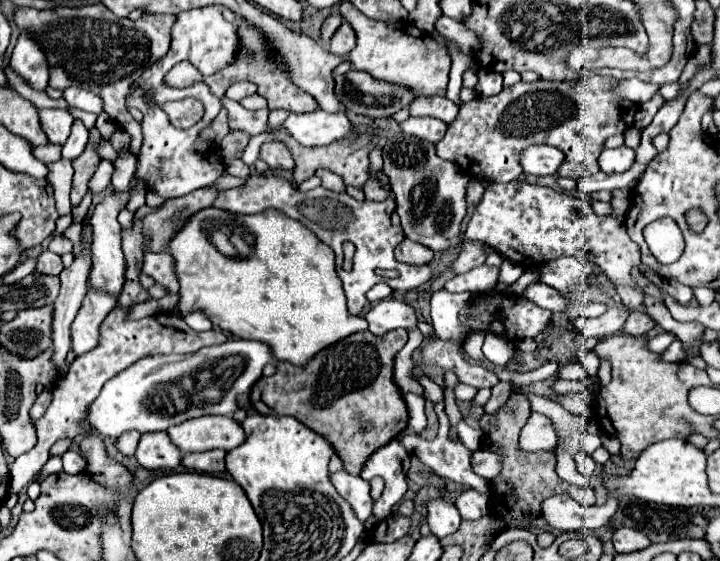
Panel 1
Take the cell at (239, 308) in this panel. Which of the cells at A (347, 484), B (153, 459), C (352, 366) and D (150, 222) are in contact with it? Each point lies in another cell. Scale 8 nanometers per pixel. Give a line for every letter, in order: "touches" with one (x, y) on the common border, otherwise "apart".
A: apart
B: apart
C: touches (321, 348)
D: touches (185, 223)

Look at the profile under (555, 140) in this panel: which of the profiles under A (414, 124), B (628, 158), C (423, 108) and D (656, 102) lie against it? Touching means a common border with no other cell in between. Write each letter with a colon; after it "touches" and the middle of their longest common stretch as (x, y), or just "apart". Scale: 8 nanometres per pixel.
A: touches (442, 136)
B: touches (597, 160)
C: touches (456, 115)
D: touches (634, 115)

